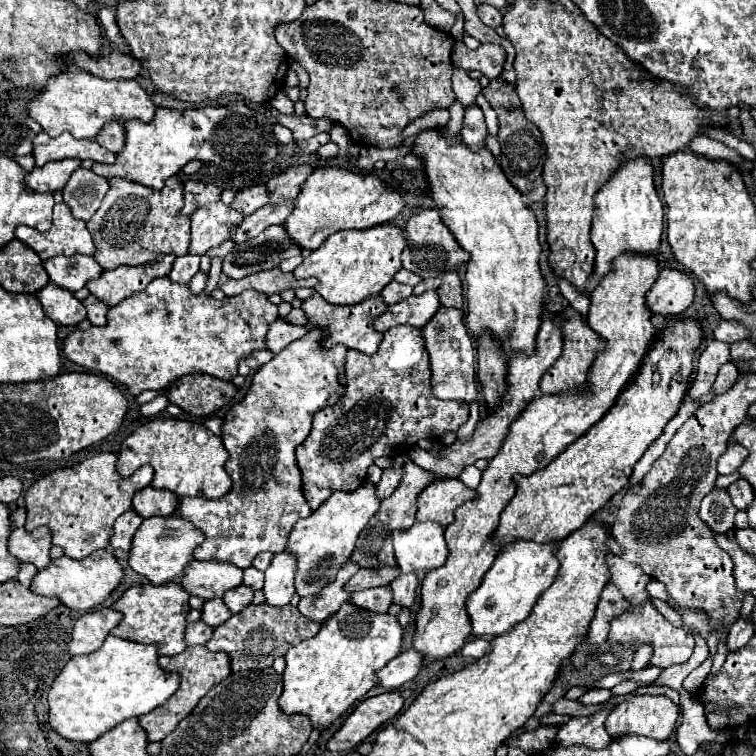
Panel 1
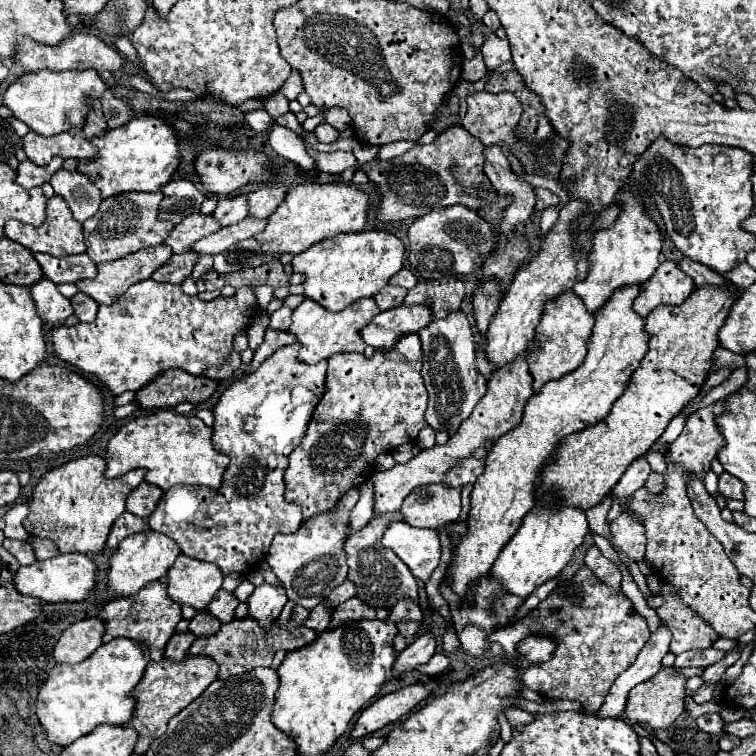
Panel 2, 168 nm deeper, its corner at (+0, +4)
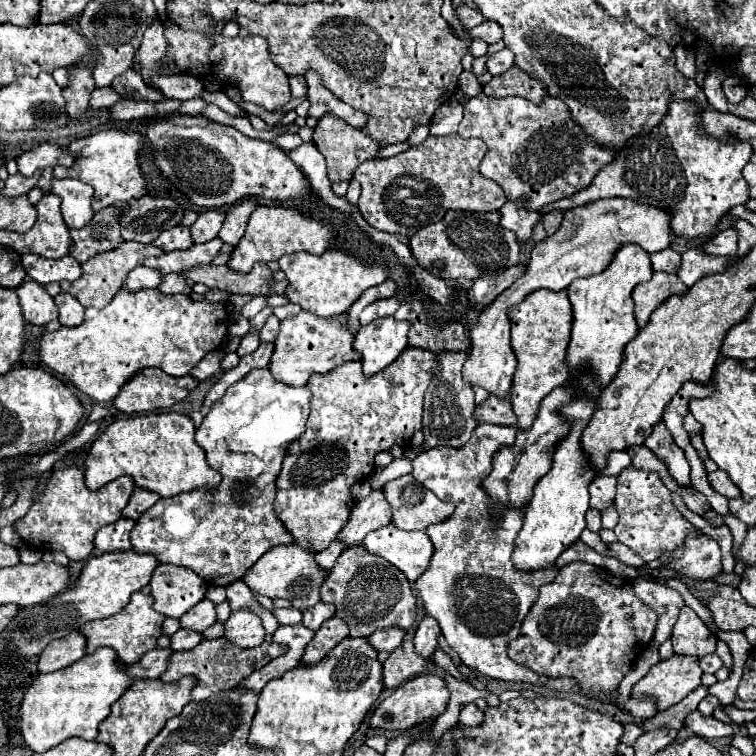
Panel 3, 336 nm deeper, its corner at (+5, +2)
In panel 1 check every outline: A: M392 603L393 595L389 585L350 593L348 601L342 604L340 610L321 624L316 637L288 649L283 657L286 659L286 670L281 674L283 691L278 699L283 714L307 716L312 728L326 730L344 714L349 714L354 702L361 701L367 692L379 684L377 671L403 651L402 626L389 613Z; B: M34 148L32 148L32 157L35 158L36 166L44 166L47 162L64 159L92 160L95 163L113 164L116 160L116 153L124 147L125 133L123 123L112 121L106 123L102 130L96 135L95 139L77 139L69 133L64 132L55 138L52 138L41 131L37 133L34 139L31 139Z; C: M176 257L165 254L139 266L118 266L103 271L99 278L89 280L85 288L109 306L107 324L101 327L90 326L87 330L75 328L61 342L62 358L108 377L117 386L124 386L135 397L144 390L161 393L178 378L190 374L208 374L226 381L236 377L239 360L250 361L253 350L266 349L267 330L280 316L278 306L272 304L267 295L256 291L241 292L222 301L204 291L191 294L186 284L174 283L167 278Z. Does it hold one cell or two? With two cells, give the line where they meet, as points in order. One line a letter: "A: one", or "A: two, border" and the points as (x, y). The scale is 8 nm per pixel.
A: two, border (347, 602), (373, 613), (388, 613)
B: two, border (95, 139), (105, 149), (115, 153)
C: two, border (166, 277), (156, 277), (140, 291), (128, 295), (115, 305), (109, 307)

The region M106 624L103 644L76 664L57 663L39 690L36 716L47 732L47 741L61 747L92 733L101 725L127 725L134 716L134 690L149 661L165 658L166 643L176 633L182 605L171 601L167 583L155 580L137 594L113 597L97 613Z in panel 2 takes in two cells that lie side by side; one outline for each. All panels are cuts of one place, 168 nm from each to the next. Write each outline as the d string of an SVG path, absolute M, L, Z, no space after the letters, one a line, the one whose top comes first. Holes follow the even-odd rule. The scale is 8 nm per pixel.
M155 580L137 594L125 597L113 597L97 613L106 624L103 643L118 637L129 638L147 649L149 661L158 662L165 658L166 643L176 633L176 624L182 618L182 605L171 601L167 594L167 583Z
M122 637L101 644L82 662L57 663L36 700L36 716L47 732L47 741L65 747L98 726L127 725L137 705L134 690L142 681L148 664L147 649Z

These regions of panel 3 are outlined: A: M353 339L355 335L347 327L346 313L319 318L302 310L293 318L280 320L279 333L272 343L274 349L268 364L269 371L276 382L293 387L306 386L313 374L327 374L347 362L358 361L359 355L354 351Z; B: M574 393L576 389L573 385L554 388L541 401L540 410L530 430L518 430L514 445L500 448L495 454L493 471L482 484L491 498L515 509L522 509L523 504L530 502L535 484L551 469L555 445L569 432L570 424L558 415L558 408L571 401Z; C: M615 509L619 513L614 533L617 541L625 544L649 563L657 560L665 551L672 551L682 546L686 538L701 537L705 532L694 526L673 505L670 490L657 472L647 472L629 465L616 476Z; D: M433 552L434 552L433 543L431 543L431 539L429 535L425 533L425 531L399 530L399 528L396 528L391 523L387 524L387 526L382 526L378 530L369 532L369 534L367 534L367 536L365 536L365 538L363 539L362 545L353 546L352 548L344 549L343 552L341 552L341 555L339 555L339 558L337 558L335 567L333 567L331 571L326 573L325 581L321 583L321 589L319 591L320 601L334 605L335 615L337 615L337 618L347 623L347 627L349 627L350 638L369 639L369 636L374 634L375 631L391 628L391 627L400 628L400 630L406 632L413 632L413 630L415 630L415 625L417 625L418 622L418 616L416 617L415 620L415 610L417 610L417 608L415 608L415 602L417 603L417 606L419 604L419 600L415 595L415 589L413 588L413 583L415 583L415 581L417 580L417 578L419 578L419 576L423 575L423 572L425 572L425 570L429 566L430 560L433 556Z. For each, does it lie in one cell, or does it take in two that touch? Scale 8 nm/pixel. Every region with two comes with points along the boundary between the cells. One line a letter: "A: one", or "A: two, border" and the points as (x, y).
A: one
B: one
C: one
D: two, border (362, 544), (370, 553), (379, 555), (387, 562), (390, 562), (412, 584)

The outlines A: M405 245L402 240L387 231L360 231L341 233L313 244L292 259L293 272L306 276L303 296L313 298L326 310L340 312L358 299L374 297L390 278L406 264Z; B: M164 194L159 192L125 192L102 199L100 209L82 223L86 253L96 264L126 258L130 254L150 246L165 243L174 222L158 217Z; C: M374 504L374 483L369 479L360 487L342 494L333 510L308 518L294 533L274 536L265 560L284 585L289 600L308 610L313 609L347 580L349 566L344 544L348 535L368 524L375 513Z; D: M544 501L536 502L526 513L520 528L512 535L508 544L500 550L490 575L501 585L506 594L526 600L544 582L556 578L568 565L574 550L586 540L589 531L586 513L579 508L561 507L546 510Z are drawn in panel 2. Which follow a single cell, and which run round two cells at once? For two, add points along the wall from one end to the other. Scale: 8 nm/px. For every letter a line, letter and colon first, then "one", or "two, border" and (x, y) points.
A: one
B: one
C: two, border (358, 488), (355, 504), (349, 513), (348, 534)
D: one

